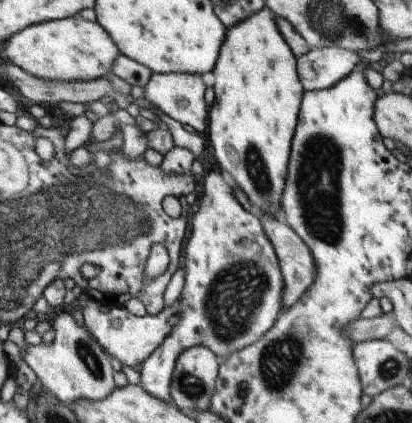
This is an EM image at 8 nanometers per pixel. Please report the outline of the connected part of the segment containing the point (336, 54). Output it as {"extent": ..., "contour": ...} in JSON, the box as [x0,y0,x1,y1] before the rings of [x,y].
{"extent":[298,45,363,91],"contour":[[[332,45],[321,49],[311,49],[298,59],[298,74],[305,91],[319,91],[336,86],[341,80],[350,76],[360,66],[363,56],[359,52]]]}

